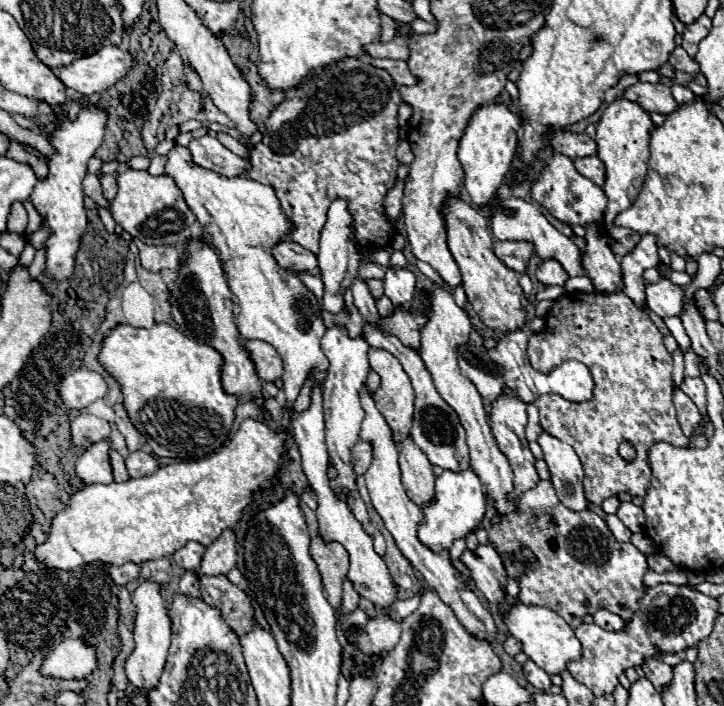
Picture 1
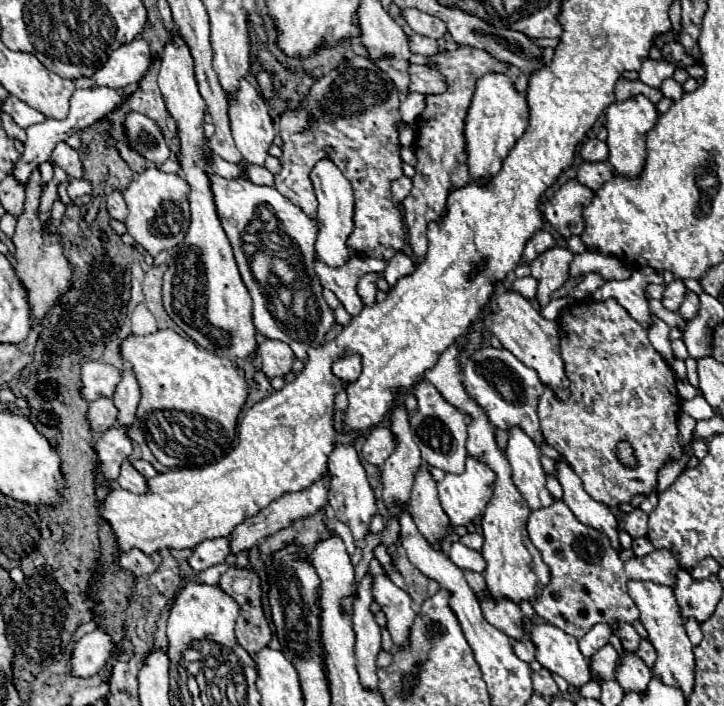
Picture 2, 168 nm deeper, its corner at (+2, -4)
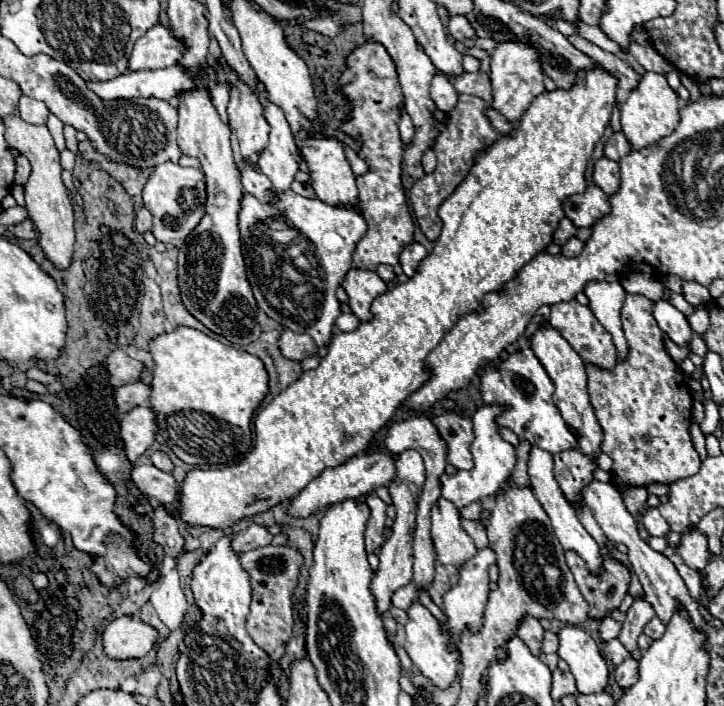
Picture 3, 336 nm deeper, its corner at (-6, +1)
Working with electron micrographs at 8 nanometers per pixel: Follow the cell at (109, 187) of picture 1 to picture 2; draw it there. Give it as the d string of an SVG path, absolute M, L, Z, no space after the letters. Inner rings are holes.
M114 191L114 193L108 197L106 207L108 207L110 217L114 217L116 221L124 221L124 219L126 219L128 209L126 209L126 203L124 203L124 197L122 197L120 191Z

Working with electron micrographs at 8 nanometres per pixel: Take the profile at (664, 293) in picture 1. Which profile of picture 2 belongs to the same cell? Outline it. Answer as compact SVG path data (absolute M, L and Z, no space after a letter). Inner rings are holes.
M674 279L670 285L666 285L662 303L664 303L664 307L670 309L670 311L678 311L680 303L684 301L684 295L686 295L686 287L684 287L684 283L678 281L678 279Z

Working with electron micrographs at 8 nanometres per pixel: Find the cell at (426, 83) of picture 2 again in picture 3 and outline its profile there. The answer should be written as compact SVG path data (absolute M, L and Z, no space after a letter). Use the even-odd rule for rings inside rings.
M478 70L474 74L458 74L458 76L450 76L450 74L444 74L444 72L438 72L440 76L444 76L456 92L460 94L474 94L474 96L480 96L482 100L490 102L492 100L492 88L490 88L490 78L486 72Z

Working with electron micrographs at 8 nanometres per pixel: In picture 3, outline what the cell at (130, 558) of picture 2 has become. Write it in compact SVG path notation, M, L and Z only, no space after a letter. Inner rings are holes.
M150 500L154 504L154 512L152 512L152 540L156 544L160 544L164 548L164 552L168 556L178 556L178 552L184 550L184 538L182 534L178 536L178 520L174 516L170 516L164 506L158 500Z

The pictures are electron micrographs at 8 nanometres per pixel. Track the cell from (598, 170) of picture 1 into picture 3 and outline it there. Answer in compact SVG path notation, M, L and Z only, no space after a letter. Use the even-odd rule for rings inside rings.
M602 156L600 160L594 162L592 178L594 178L594 184L604 190L606 196L612 196L618 190L618 184L620 184L620 166L618 166L618 162Z

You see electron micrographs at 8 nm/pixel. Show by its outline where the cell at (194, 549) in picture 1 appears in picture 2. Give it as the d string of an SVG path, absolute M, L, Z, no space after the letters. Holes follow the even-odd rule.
M218 537L218 539L210 539L210 541L202 541L192 557L188 559L190 567L200 573L212 565L218 565L218 563L224 563L224 559L230 555L230 539L228 537Z

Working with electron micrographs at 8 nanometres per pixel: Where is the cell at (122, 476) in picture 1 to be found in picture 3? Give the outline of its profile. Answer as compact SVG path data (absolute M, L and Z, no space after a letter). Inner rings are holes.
M136 464L132 468L132 480L144 496L156 498L162 504L172 504L178 498L178 484L172 474L158 470L154 464Z

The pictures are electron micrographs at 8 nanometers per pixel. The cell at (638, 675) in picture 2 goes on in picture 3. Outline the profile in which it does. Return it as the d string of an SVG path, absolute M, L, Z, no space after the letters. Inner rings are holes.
M644 598L634 600L632 608L626 612L626 618L622 622L622 632L618 636L618 640L624 644L624 648L630 652L630 656L634 660L640 660L640 648L636 644L638 636L642 634L644 626L654 618L654 610L650 608L650 604L646 604Z

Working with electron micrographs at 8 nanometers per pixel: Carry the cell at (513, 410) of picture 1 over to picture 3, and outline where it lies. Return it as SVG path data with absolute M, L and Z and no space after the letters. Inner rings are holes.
M532 446L530 450L530 456L528 456L528 476L530 476L530 488L534 492L534 496L538 498L538 502L542 504L542 508L546 510L546 514L550 516L552 520L552 526L554 526L554 532L560 540L560 544L566 548L566 550L574 550L576 554L580 554L586 562L586 566L590 568L590 572L598 574L600 566L602 566L602 558L600 558L600 552L598 552L598 544L596 540L586 532L586 528L578 522L576 514L574 514L574 508L570 506L570 502L566 500L564 492L560 490L556 478L554 478L554 462L552 462L552 454L538 448L538 446Z

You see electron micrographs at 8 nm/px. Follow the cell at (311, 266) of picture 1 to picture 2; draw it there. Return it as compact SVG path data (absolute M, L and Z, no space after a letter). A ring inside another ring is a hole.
M352 257L346 265L340 265L340 267L328 267L322 261L316 261L314 265L316 275L322 281L322 287L330 289L346 307L346 311L352 315L358 315L364 307L356 291L360 277L372 271L384 271L384 267L386 265L378 259L362 259L362 257Z

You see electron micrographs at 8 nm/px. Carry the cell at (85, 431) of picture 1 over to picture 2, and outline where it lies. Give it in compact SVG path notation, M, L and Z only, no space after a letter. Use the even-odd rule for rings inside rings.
M100 397L98 401L90 403L88 421L92 431L98 431L98 433L108 431L116 423L116 417L118 417L118 409L112 397Z

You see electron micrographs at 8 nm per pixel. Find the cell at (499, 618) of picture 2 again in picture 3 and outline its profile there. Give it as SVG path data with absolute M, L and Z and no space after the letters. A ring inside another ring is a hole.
M524 616L516 628L516 636L522 638L524 644L530 648L530 652L534 652L536 656L540 656L542 634L544 634L544 628L540 626L540 622L534 616Z

